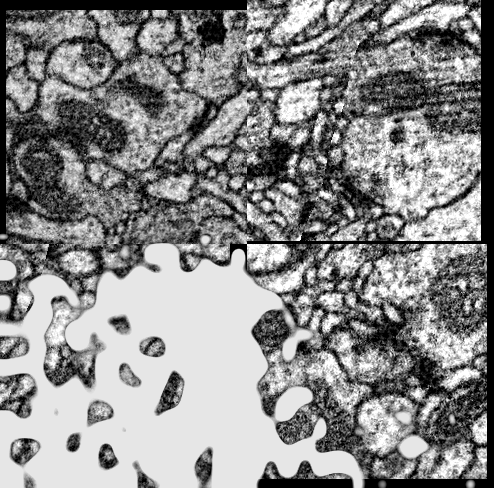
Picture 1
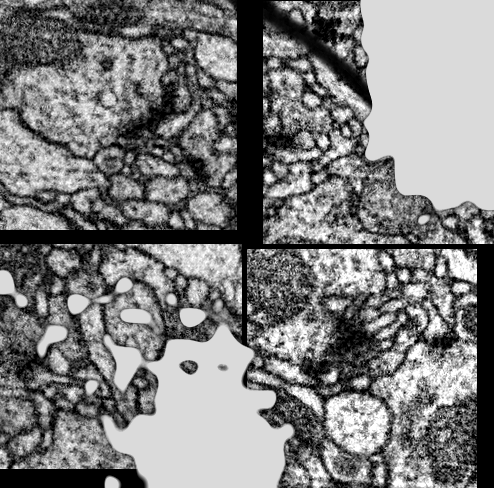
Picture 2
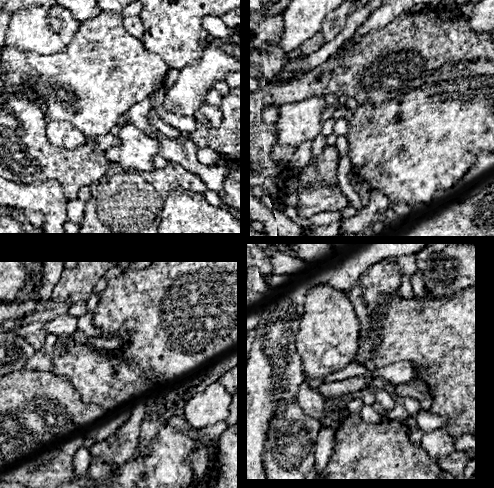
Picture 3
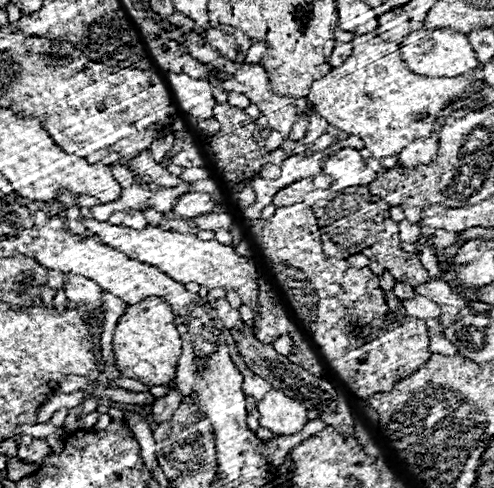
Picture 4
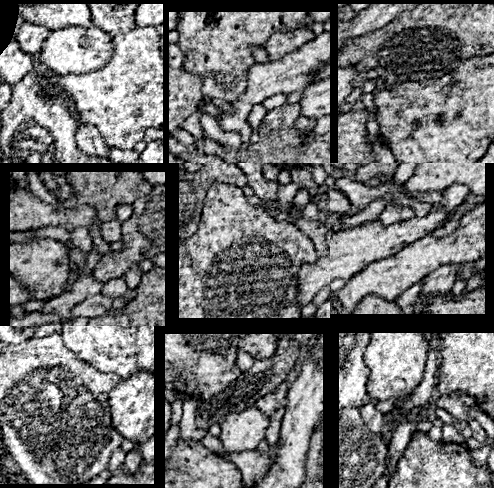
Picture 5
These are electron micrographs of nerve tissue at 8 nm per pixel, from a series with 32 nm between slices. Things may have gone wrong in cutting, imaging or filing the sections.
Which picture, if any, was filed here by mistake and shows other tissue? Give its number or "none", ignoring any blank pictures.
none

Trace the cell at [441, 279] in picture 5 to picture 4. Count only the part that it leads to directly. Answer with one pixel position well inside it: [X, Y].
[81, 291]

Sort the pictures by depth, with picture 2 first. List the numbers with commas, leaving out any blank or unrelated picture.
2, 1, 3, 4, 5

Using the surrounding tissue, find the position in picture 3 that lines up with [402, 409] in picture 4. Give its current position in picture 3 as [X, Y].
[69, 418]

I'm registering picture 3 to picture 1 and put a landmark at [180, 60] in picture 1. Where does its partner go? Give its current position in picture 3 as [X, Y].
[139, 21]

